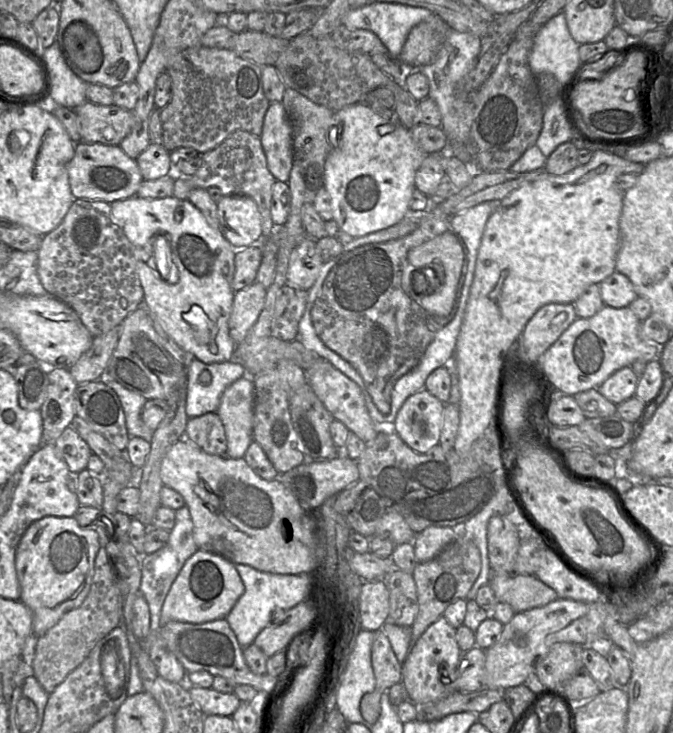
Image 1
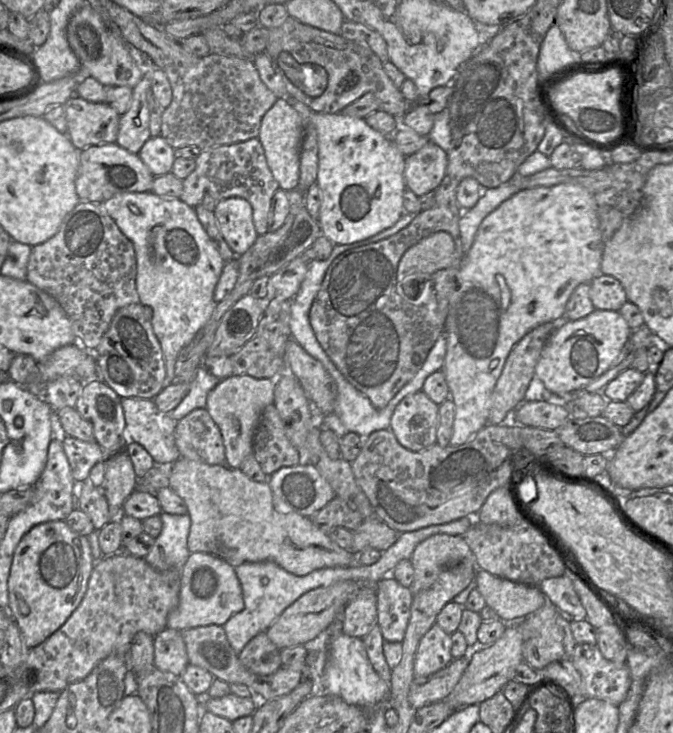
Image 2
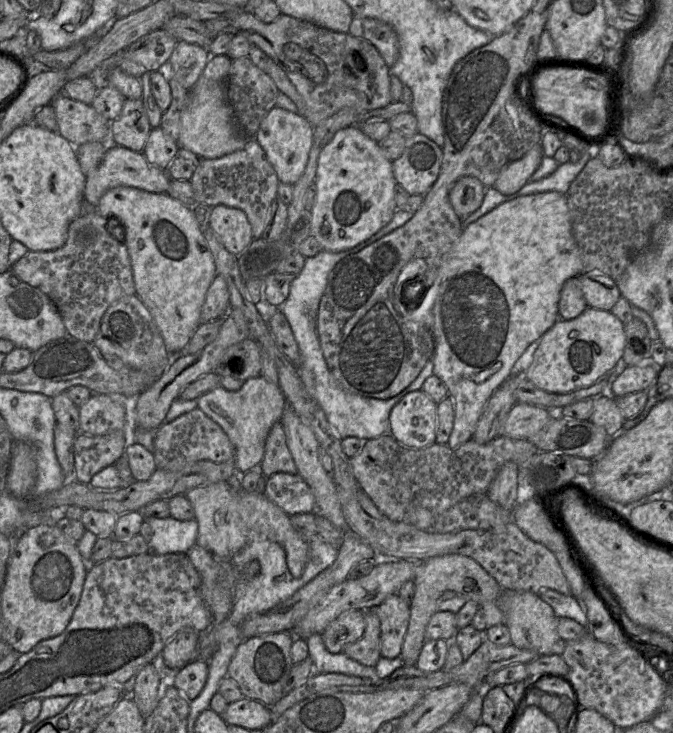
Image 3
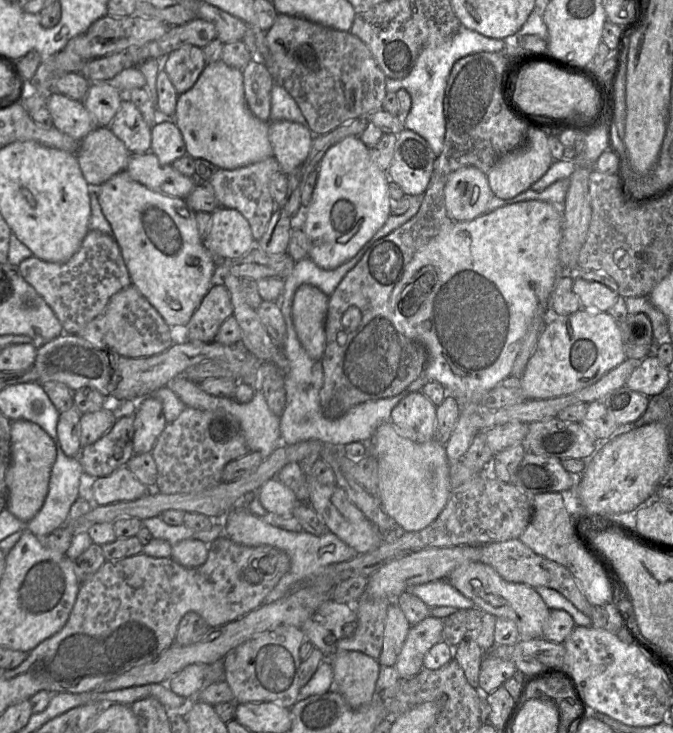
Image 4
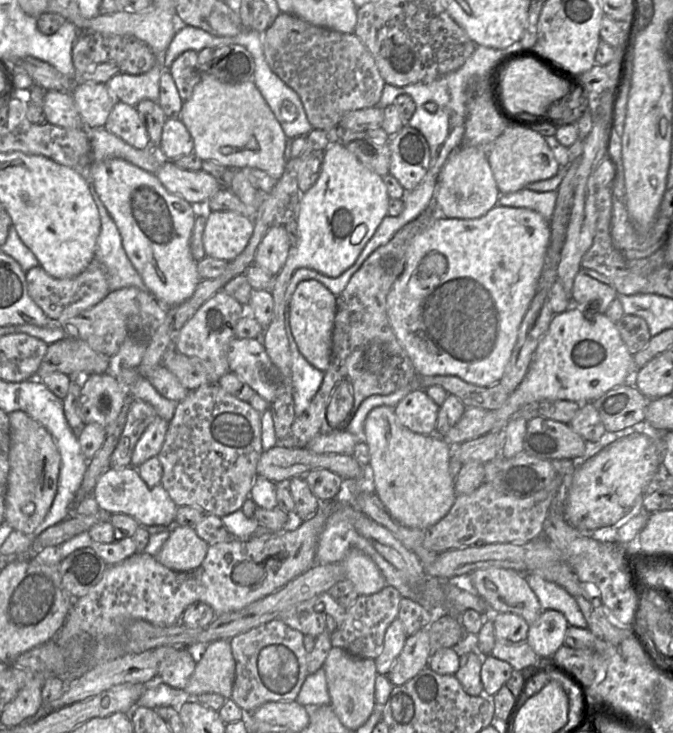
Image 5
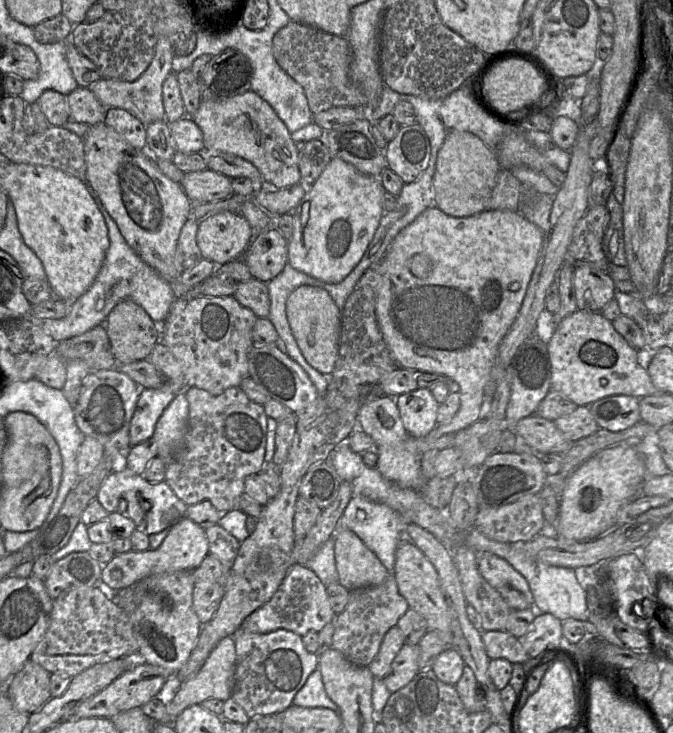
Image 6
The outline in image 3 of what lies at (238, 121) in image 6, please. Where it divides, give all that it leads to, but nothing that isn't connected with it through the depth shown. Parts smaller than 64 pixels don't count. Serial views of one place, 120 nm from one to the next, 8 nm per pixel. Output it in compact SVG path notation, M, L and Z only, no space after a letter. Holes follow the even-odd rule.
M217 55L217 56L211 56L204 71L200 75L198 81L195 83L195 85L189 90L188 98L187 98L187 103L182 111L181 114L181 120L180 120L180 134L179 134L179 139L178 139L178 144L180 148L185 148L197 155L200 155L204 159L216 159L220 158L224 155L230 154L232 152L235 152L237 150L242 149L247 141L250 138L255 138L255 137L249 137L247 136L237 125L236 120L234 118L234 113L232 106L228 100L227 97L227 79L228 79L228 74L230 70L232 60L227 56L227 55Z

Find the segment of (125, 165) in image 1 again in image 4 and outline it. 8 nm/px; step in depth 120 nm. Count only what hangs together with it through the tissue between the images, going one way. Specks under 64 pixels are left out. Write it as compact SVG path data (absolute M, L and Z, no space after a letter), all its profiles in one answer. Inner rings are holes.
M152 152L142 154L131 153L125 171L136 182L163 195L186 199L198 184L196 177L188 177L173 168L172 165L161 164Z

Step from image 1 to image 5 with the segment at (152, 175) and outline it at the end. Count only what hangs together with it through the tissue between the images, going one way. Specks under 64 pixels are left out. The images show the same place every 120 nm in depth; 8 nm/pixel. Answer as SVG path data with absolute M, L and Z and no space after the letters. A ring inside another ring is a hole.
M179 118L166 119L157 153L164 160L175 160L193 153L192 137Z

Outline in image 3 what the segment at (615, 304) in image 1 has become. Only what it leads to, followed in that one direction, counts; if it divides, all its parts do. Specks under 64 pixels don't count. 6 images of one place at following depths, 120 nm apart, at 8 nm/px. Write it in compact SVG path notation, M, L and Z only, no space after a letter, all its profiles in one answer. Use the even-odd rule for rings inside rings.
M581 273L581 288L587 306L611 311L621 297L616 282L602 273Z

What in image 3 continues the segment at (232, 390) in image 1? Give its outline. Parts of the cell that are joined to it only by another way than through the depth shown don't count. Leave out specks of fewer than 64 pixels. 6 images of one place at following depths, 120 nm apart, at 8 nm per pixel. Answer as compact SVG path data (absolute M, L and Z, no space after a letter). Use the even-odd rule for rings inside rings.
M258 376L246 380L238 391L228 391L219 386L196 400L197 408L223 429L234 446L233 462L237 474L243 475L247 471L259 467L264 456L269 431L274 424L280 422L287 408L287 401L279 385Z

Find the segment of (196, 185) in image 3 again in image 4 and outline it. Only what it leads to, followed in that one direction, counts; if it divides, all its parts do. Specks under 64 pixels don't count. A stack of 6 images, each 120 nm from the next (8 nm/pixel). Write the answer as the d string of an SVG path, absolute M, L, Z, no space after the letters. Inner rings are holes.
M272 156L232 170L218 168L206 181L213 188L221 207L236 209L248 220L255 242L259 241L266 232L276 208L276 202L270 193L269 186L271 176L280 170L279 163Z

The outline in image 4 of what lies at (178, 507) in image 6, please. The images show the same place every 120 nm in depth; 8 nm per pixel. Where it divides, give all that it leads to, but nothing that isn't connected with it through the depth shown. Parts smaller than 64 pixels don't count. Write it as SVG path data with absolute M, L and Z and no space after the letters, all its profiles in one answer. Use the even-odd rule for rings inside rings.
M127 466L118 468L106 477L95 478L91 482L93 502L98 506L133 501L151 491L133 475Z

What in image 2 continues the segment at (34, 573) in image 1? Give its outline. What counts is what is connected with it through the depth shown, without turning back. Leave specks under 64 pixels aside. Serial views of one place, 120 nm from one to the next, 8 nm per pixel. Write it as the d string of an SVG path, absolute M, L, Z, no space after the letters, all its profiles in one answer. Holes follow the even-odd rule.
M64 520L34 526L19 542L8 579L8 612L21 632L24 645L32 649L56 632L80 605L95 564L86 536L74 532Z

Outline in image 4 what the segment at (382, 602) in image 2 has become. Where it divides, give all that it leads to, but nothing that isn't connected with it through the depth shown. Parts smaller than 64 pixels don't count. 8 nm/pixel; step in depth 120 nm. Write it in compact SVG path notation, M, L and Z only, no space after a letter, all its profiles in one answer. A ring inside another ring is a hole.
M392 602L387 610L383 647L377 659L380 666L395 665L411 627L399 605Z

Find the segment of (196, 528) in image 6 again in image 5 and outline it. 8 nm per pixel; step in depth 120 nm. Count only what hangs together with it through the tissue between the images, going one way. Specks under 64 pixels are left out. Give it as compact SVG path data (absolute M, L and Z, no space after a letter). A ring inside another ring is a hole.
M174 525L170 529L169 538L164 542L155 559L165 567L177 571L187 572L198 568L206 557L209 545L202 540L194 528Z

